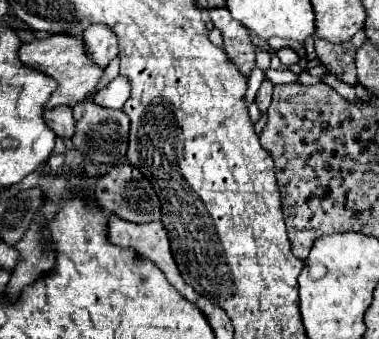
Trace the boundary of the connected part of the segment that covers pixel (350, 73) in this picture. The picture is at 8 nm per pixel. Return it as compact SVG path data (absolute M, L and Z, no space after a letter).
M315 39L315 53L329 67L333 75L337 75L341 81L355 85L357 73L355 73L355 47L349 41L343 43L331 43L325 39Z

